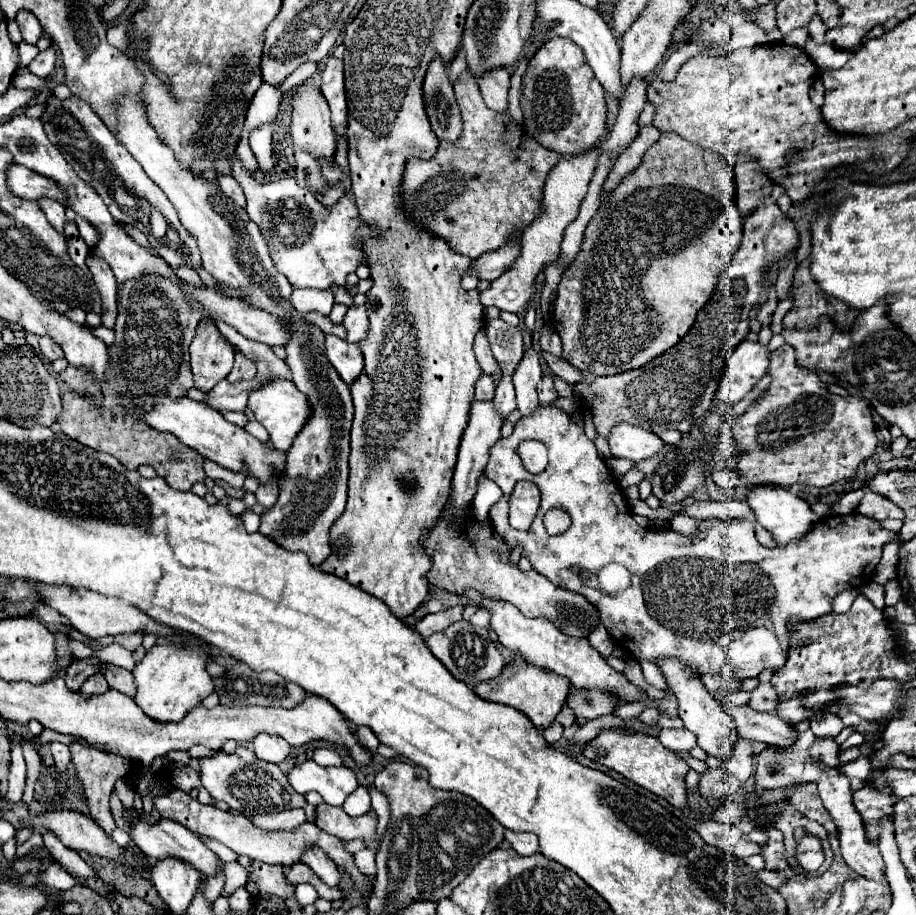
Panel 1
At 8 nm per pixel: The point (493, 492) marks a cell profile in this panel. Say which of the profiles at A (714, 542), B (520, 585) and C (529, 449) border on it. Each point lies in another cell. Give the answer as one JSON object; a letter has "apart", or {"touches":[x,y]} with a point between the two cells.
{"A":{"touches":[499,487]},"B":{"touches":[479,520]},"C":"apart"}

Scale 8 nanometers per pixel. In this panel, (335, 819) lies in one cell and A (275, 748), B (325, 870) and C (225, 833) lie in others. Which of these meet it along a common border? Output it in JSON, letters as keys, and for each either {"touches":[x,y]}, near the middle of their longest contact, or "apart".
{"A":"apart","B":"apart","C":{"touches":[327,832]}}

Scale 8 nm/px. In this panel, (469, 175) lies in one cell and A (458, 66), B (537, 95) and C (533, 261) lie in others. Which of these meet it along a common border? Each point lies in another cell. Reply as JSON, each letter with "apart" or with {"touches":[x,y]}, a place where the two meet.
{"A":{"touches":[459,76]},"B":{"touches":[540,143]},"C":{"touches":[542,196]}}

